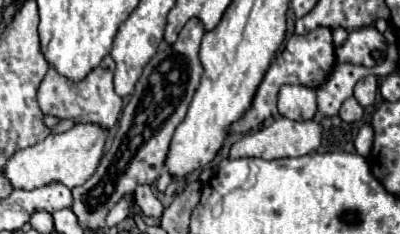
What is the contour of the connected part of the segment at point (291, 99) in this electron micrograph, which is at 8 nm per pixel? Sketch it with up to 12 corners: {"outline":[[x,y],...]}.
{"outline":[[282,86],[278,112],[290,120],[316,116],[316,90]]}

